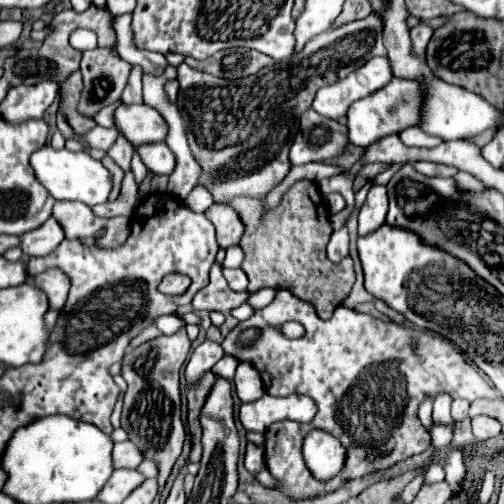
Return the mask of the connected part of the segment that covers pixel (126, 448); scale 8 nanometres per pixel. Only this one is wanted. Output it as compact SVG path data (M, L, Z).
M124 441L124 443L114 445L112 457L114 457L114 467L116 469L120 469L120 467L138 467L144 461L144 451L136 443Z

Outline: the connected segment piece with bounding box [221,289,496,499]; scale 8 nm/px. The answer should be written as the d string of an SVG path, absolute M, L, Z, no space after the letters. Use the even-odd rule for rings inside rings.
M284 289L276 291L276 296L270 305L254 311L254 315L248 321L239 322L227 334L221 346L226 355L236 357L240 363L250 363L260 373L266 393L270 393L272 397L286 397L292 393L302 393L302 395L310 395L318 405L318 413L310 423L300 425L296 421L280 421L280 423L270 425L268 431L264 433L266 467L272 477L278 479L278 483L280 483L278 489L282 493L292 495L294 499L316 497L316 495L322 495L328 491L336 491L348 479L356 479L356 477L362 477L370 471L392 467L398 461L404 461L412 455L426 451L430 447L430 435L424 431L424 427L418 419L418 407L424 399L436 399L440 393L448 393L452 399L456 399L456 401L452 401L452 419L464 421L468 417L468 401L474 401L480 397L488 397L488 399L496 397L496 391L490 387L490 383L480 375L474 363L468 363L464 359L464 354L452 341L448 341L432 331L420 331L416 327L384 323L382 319L376 319L366 313L358 313L358 311L348 309L344 305L336 307L332 319L322 321L322 319L318 319L318 315L310 303L296 299L290 291L284 291ZM288 321L300 321L306 327L306 335L302 339L288 339L280 331L280 325L284 325ZM250 327L262 329L262 337L256 341L254 347L242 349L242 346L238 344L239 335ZM314 429L320 429L320 431L326 431L326 433L338 437L346 449L346 461L344 461L342 471L326 483L318 481L310 473L310 469L306 467L306 461L302 457L304 437Z

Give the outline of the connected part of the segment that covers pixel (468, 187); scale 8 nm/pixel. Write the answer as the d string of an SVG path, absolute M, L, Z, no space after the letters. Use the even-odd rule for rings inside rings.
M458 171L454 175L454 181L456 181L456 187L460 191L484 191L486 189L482 181L478 181L474 175L470 175L466 171Z

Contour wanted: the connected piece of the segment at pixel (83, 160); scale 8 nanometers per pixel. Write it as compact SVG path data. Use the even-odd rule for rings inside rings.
M44 145L42 149L34 151L30 157L30 165L36 171L38 181L48 189L54 199L68 199L68 201L82 201L88 207L98 203L106 203L112 191L112 173L102 165L102 161L92 159L86 151L72 153L68 149L52 149Z

